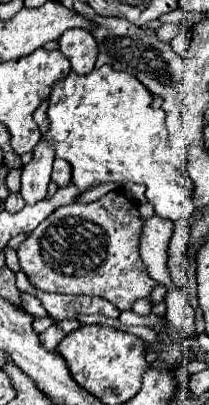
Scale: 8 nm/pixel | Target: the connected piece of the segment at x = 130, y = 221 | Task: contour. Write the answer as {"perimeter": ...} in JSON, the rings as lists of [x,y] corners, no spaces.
{"perimeter":[[[110,191],[94,203],[80,205],[70,203],[58,207],[48,219],[44,219],[18,247],[20,269],[28,275],[30,283],[44,293],[70,293],[70,295],[94,295],[110,301],[120,311],[130,311],[134,301],[148,297],[158,281],[148,275],[148,269],[140,257],[140,237],[144,229],[144,217],[138,205],[130,201],[122,191]]]}

